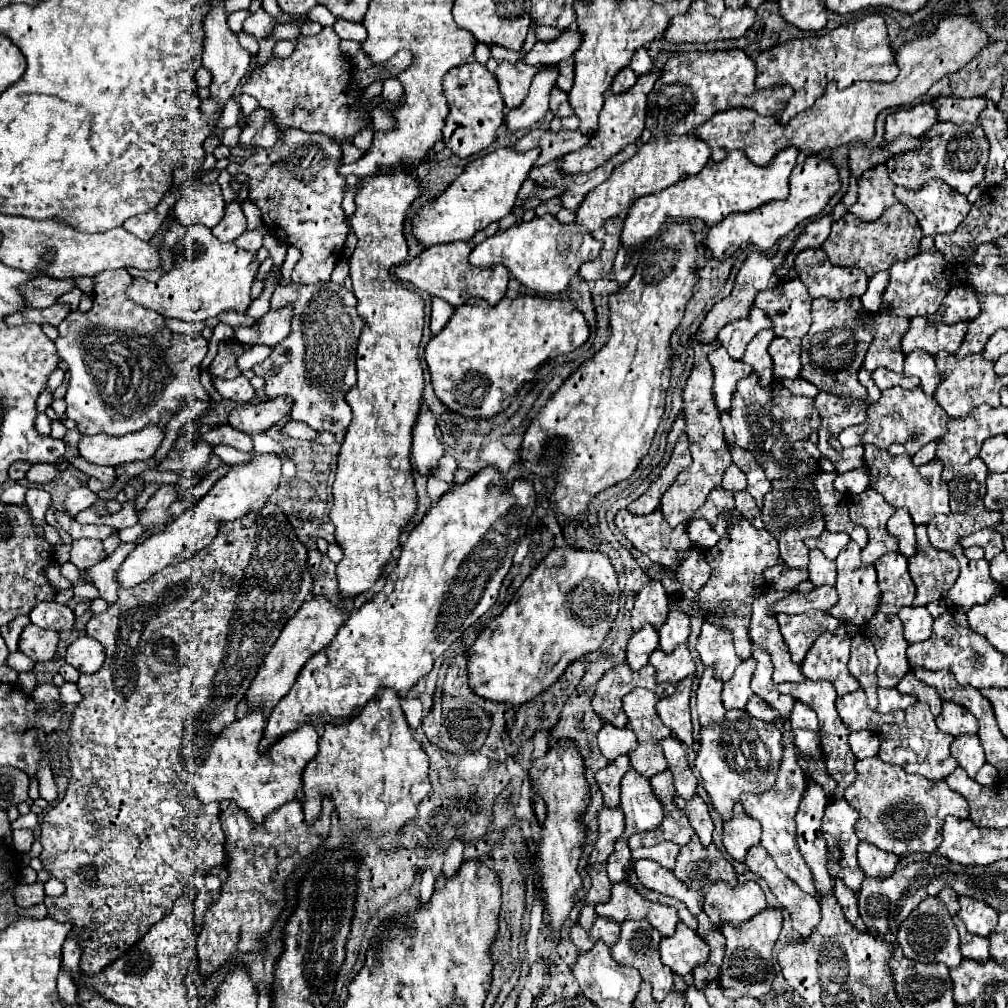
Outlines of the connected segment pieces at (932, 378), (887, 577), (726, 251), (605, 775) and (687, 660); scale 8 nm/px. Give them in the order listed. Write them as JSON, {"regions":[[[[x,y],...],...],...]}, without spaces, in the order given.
{"regions":[[[[915,349],[905,357],[905,377],[913,377],[913,375],[921,379],[921,387],[927,395],[935,393],[939,385],[939,371],[935,367],[935,359],[929,353]]],[[[887,553],[877,563],[877,581],[881,589],[881,605],[883,613],[895,615],[901,607],[911,605],[915,599],[915,585],[907,571],[907,557],[901,553]]],[[[807,157],[803,163],[799,163],[789,179],[791,193],[783,201],[769,201],[767,205],[759,205],[759,209],[751,209],[751,213],[733,213],[727,215],[727,221],[721,221],[719,225],[711,225],[705,237],[705,245],[711,249],[713,257],[725,259],[733,255],[741,243],[743,245],[757,245],[761,251],[769,251],[783,235],[791,233],[795,225],[809,217],[817,217],[823,207],[829,203],[829,199],[841,189],[839,169],[837,163],[831,157]]],[[[623,755],[623,757],[617,757],[615,761],[611,761],[605,769],[601,769],[595,779],[603,791],[603,801],[605,801],[605,807],[619,807],[619,783],[623,779],[623,775],[631,769],[629,765],[629,757]]],[[[679,645],[669,655],[657,649],[655,653],[651,653],[649,663],[655,667],[655,681],[667,681],[675,685],[681,679],[695,675],[695,661],[687,645]]]]}

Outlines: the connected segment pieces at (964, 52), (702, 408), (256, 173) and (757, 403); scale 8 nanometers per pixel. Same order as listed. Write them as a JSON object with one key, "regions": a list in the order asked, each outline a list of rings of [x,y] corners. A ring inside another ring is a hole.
{"regions":[[[[947,15],[931,35],[917,37],[895,53],[899,75],[891,83],[863,81],[839,91],[835,81],[829,81],[825,93],[815,101],[815,105],[797,113],[787,125],[781,125],[777,117],[759,117],[759,113],[751,113],[749,109],[731,109],[731,113],[715,113],[715,117],[695,129],[695,135],[711,145],[713,161],[725,159],[733,149],[743,149],[755,165],[769,165],[775,153],[785,147],[797,147],[809,155],[831,151],[857,139],[871,141],[875,135],[875,119],[883,109],[911,105],[915,99],[925,95],[933,83],[963,69],[985,45],[989,45],[989,35],[973,15]]],[[[693,343],[693,349],[695,349],[695,363],[693,363],[691,375],[685,383],[685,389],[683,389],[683,411],[685,411],[687,439],[689,439],[693,463],[687,469],[683,469],[683,473],[679,473],[675,483],[661,497],[661,513],[671,527],[677,527],[679,523],[687,523],[691,519],[691,515],[695,513],[695,509],[699,509],[705,503],[707,495],[713,489],[721,489],[723,473],[733,463],[731,453],[725,443],[725,437],[723,437],[719,411],[717,411],[717,407],[713,403],[713,395],[711,395],[713,393],[711,391],[713,371],[707,361],[707,351],[713,349],[713,345]]],[[[283,129],[281,137],[271,149],[255,149],[255,155],[251,159],[245,159],[245,163],[241,165],[241,173],[251,179],[249,199],[261,209],[265,227],[287,245],[301,249],[301,261],[295,265],[291,275],[295,283],[329,281],[331,271],[341,259],[341,251],[349,235],[349,223],[341,207],[345,197],[345,179],[337,173],[341,159],[341,145],[337,141],[331,141],[331,137],[323,137],[323,133],[303,133],[303,129]]],[[[751,373],[739,381],[729,413],[735,425],[735,445],[755,453],[755,459],[763,467],[767,479],[799,481],[799,477],[809,477],[817,469],[817,461],[803,447],[809,435],[819,431],[821,425],[813,399],[791,395],[777,383],[763,389],[757,385],[755,373]]]]}

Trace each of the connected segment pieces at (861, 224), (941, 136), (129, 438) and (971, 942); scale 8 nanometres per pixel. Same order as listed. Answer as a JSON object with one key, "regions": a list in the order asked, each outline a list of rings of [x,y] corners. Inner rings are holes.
{"regions":[[[[895,203],[891,209],[887,209],[887,213],[883,213],[883,217],[879,217],[879,221],[871,223],[853,217],[853,213],[845,213],[839,221],[833,223],[831,235],[827,237],[823,251],[827,253],[833,265],[859,267],[867,273],[867,277],[871,277],[883,269],[889,269],[889,265],[893,265],[895,261],[915,257],[919,251],[921,237],[923,233],[919,229],[919,221],[915,219],[915,215],[901,203]]],[[[937,123],[925,133],[923,149],[891,155],[887,161],[889,177],[895,185],[903,187],[921,187],[933,177],[943,179],[951,189],[967,195],[985,175],[985,163],[989,157],[989,141],[979,125],[955,125],[955,123]]],[[[151,423],[141,431],[111,437],[111,435],[83,435],[79,441],[79,455],[95,465],[119,465],[139,459],[151,459],[165,437],[165,429]]],[[[955,917],[955,925],[957,925],[959,937],[961,937],[963,957],[973,959],[973,961],[989,961],[989,941],[987,941],[987,937],[979,937],[979,935],[969,933],[963,925],[963,921],[959,921],[957,917]]]]}

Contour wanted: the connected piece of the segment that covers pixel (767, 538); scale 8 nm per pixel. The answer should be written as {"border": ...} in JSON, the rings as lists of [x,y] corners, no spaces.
{"border":[[[737,521],[725,539],[711,549],[707,549],[705,559],[711,567],[711,577],[699,591],[699,609],[703,611],[703,619],[713,625],[723,625],[735,637],[735,649],[741,659],[751,657],[751,641],[749,641],[749,619],[751,619],[751,603],[765,589],[763,569],[773,565],[779,559],[779,549],[775,537],[767,529],[755,529],[749,521]]]}

